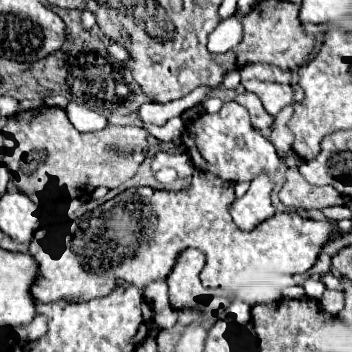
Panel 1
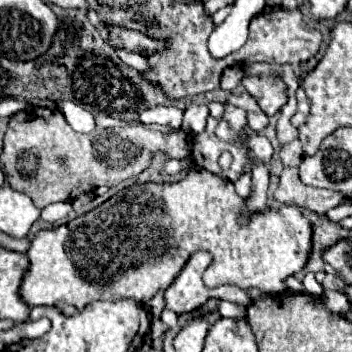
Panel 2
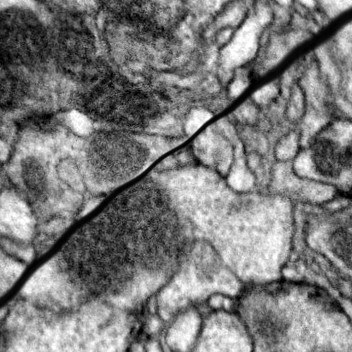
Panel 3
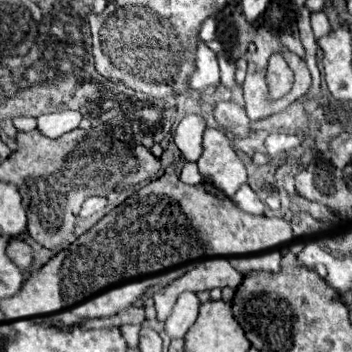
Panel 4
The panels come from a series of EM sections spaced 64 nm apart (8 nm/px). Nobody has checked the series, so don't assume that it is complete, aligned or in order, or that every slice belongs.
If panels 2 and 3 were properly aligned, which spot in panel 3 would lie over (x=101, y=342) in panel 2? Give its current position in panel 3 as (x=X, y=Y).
(x=97, y=337)

